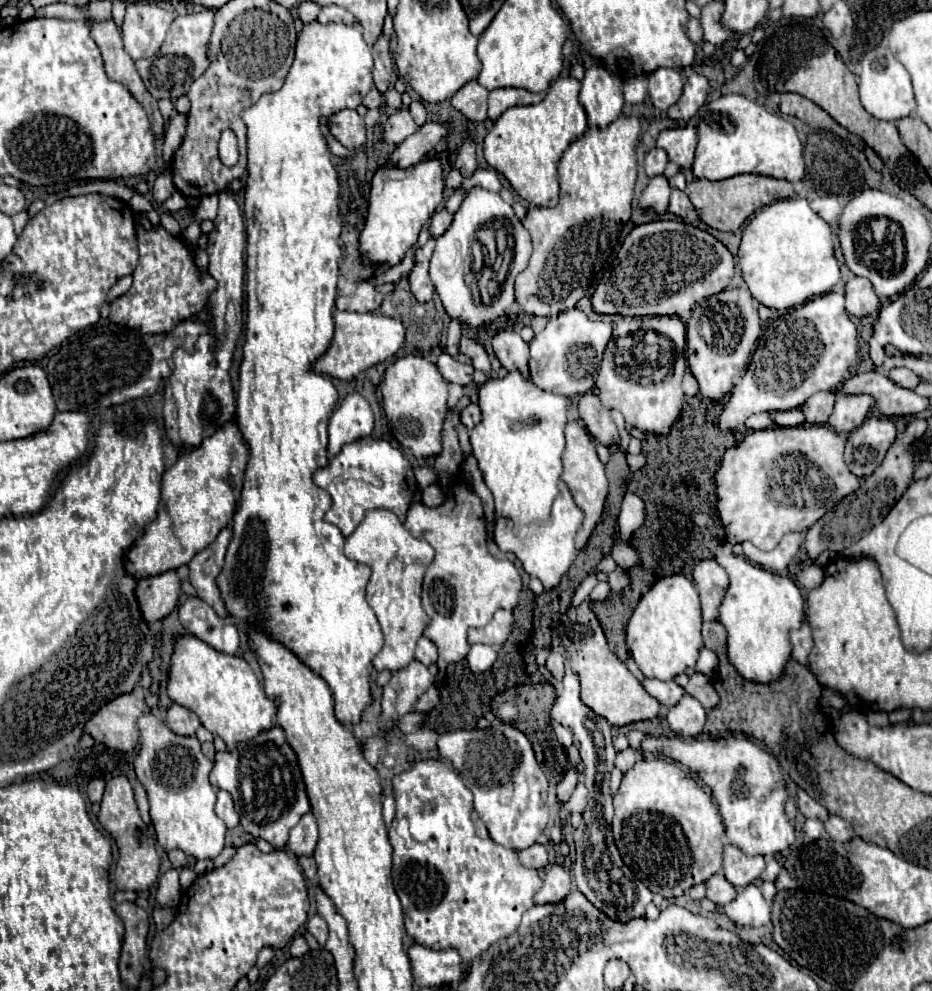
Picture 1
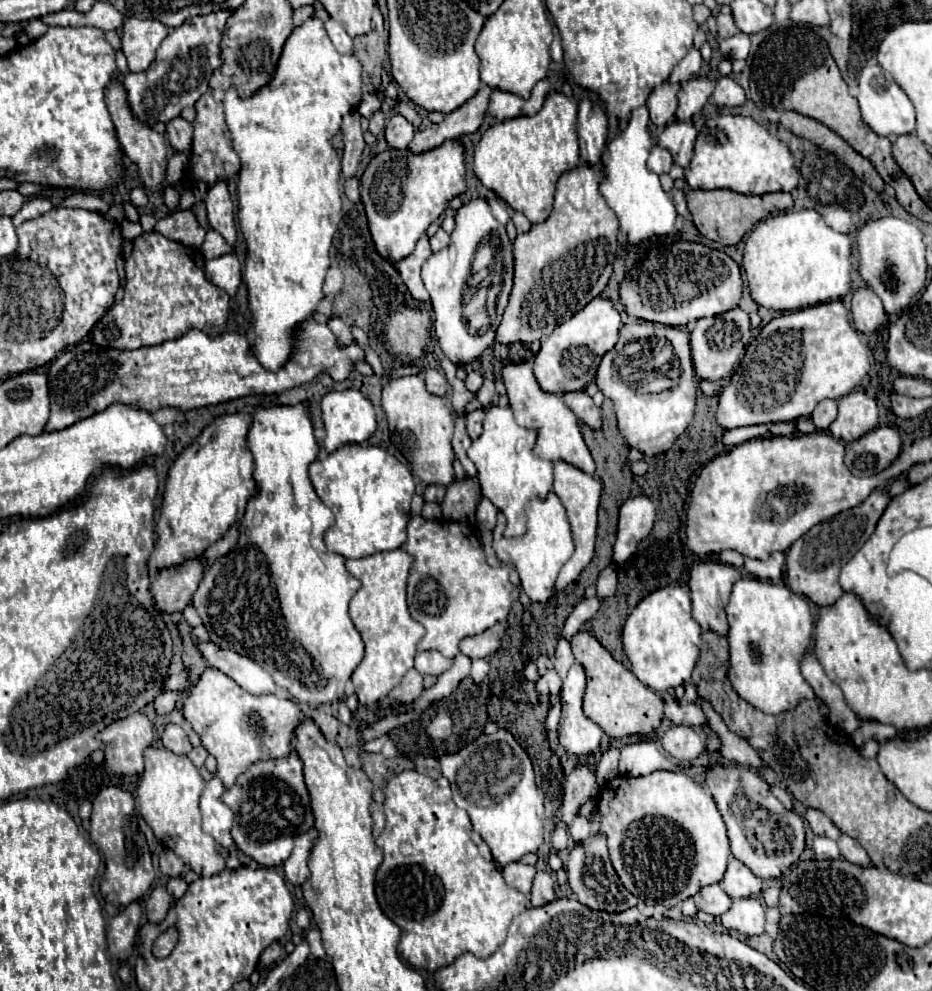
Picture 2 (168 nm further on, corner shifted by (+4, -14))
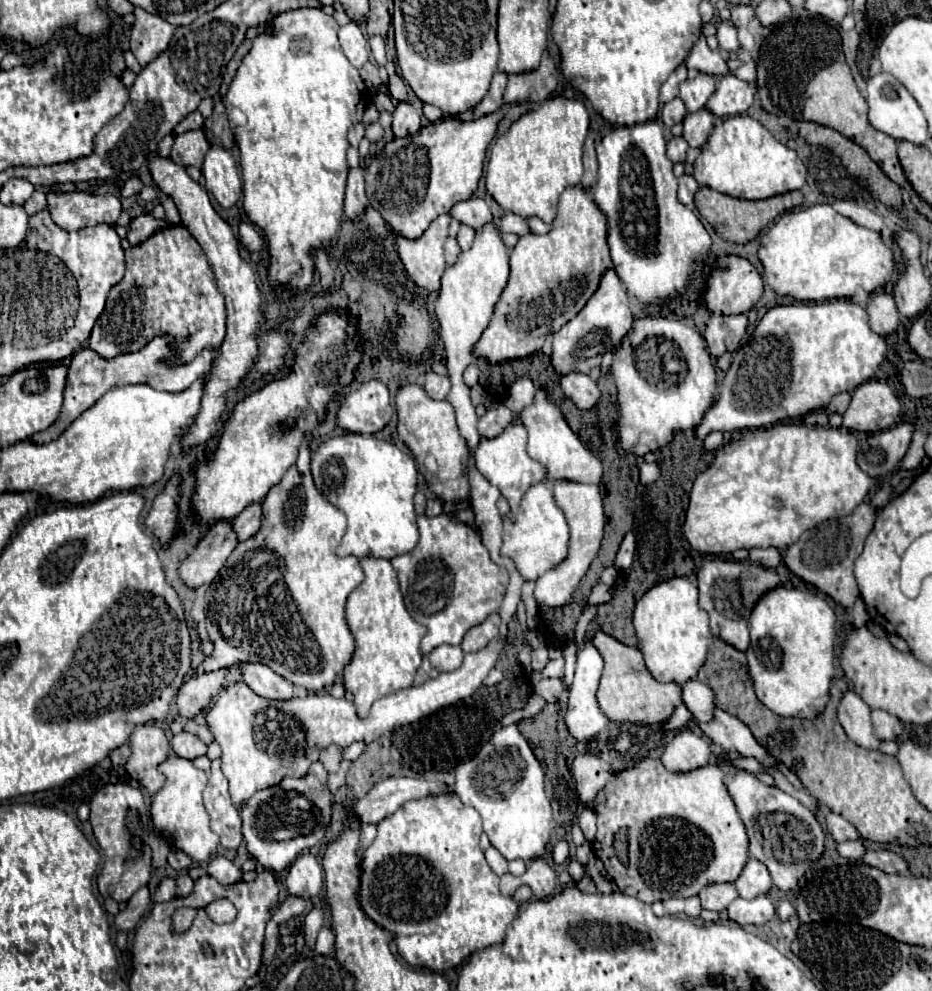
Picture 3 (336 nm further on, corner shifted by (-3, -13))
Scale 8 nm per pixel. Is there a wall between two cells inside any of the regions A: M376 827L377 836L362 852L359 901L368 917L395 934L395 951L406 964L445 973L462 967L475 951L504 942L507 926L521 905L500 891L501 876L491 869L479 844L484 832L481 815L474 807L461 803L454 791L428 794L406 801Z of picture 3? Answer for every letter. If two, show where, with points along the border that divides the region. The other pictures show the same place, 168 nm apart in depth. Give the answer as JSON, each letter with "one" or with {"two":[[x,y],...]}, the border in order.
{"A":"one"}

